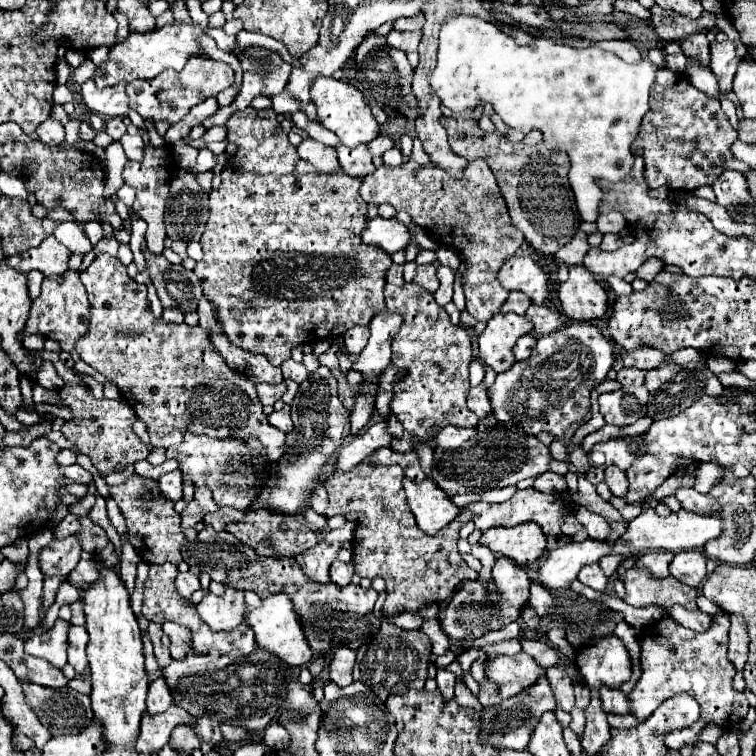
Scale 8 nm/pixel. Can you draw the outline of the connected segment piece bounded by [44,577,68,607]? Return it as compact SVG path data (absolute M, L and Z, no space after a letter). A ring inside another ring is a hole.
M46 577L44 579L44 607L50 607L56 599L58 587L66 581L68 577Z

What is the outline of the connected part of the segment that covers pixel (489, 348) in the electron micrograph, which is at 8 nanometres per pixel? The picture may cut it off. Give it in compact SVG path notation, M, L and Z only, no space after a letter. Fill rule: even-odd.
M494 313L486 323L486 329L478 337L480 361L492 367L496 373L506 371L514 363L512 347L516 341L532 331L532 323L516 313Z

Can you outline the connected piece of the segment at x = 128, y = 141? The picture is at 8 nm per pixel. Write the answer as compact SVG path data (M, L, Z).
M124 135L120 139L124 151L126 151L126 157L132 159L132 161L140 161L142 157L142 151L144 151L144 143L142 143L142 137L140 135Z

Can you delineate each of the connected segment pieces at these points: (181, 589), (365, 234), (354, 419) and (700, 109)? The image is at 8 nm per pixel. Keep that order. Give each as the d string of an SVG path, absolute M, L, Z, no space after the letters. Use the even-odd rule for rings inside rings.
M178 573L176 577L176 589L182 597L190 597L196 589L200 589L200 579L192 573Z
M374 217L368 227L362 231L362 241L366 245L378 245L388 255L402 251L410 243L412 235L408 233L406 225L396 219L382 219Z
M358 395L356 397L356 405L354 405L354 411L350 415L350 423L352 423L352 433L358 433L358 429L362 429L368 421L370 421L370 415L374 411L374 399L372 395Z
M660 67L650 95L650 111L640 125L642 157L646 163L646 183L650 189L668 185L670 189L692 191L712 181L724 171L724 159L732 159L730 147L738 139L736 129L720 109L720 101L704 95L684 75Z

